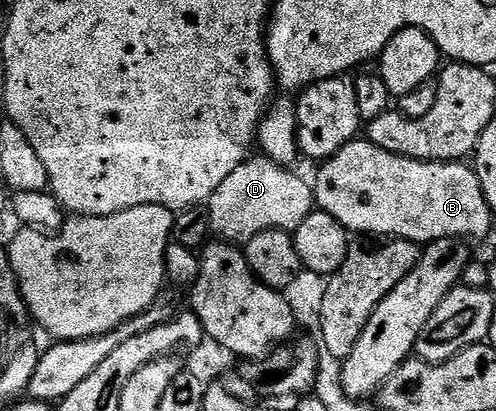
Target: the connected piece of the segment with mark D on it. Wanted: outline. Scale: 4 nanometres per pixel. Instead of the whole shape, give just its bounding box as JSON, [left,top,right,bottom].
[207,154,315,245]

